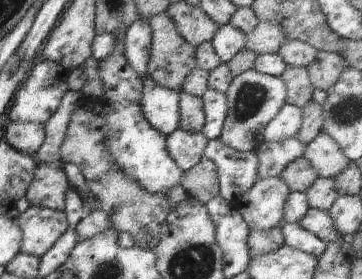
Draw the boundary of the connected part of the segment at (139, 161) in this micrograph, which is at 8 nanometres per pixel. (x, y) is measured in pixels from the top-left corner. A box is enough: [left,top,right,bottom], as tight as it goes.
[97,31,184,195]

